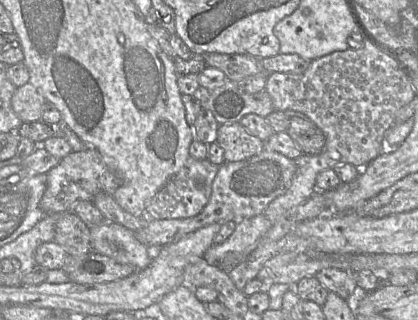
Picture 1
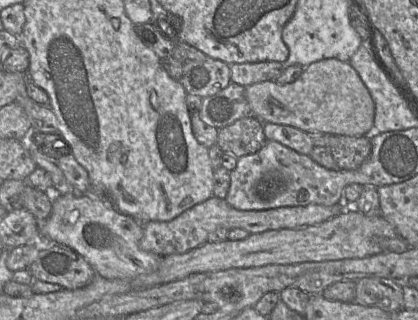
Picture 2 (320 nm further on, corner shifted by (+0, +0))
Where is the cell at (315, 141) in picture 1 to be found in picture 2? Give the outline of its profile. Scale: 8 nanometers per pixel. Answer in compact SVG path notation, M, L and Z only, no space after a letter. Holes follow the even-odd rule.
M331 135L328 148L339 169L354 170L369 158L372 145L367 136Z

